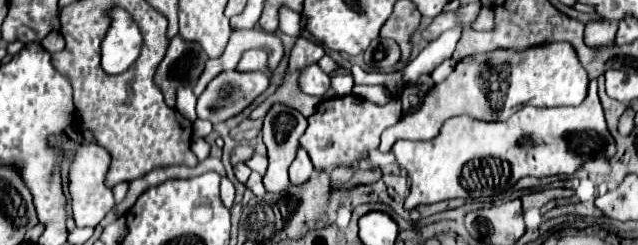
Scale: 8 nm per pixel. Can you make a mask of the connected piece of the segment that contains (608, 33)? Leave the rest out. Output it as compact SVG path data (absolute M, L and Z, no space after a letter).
M605 20L591 22L585 26L585 44L595 50L607 48L615 42L615 32L617 32L615 22L605 22Z

